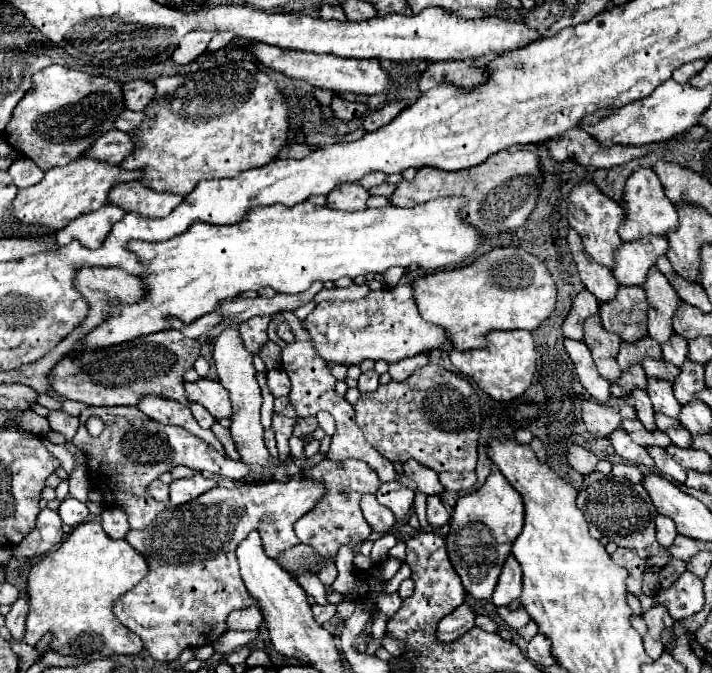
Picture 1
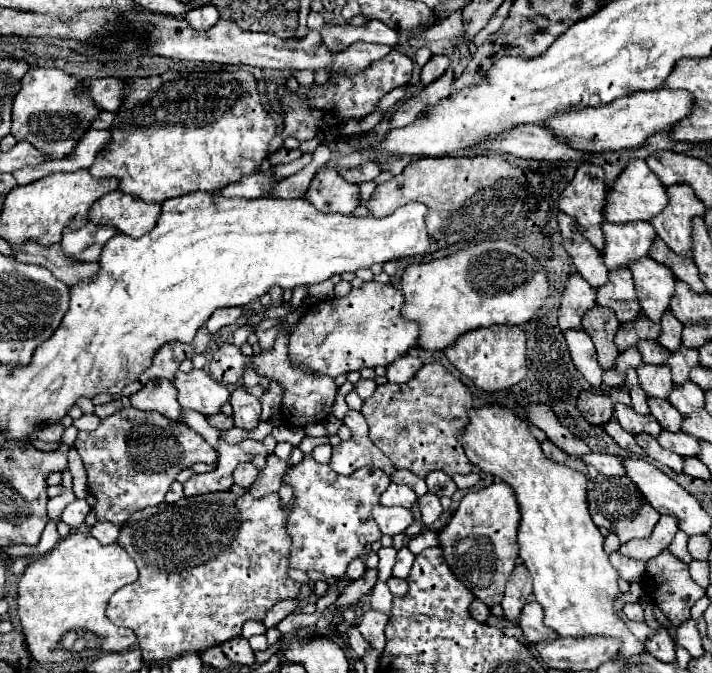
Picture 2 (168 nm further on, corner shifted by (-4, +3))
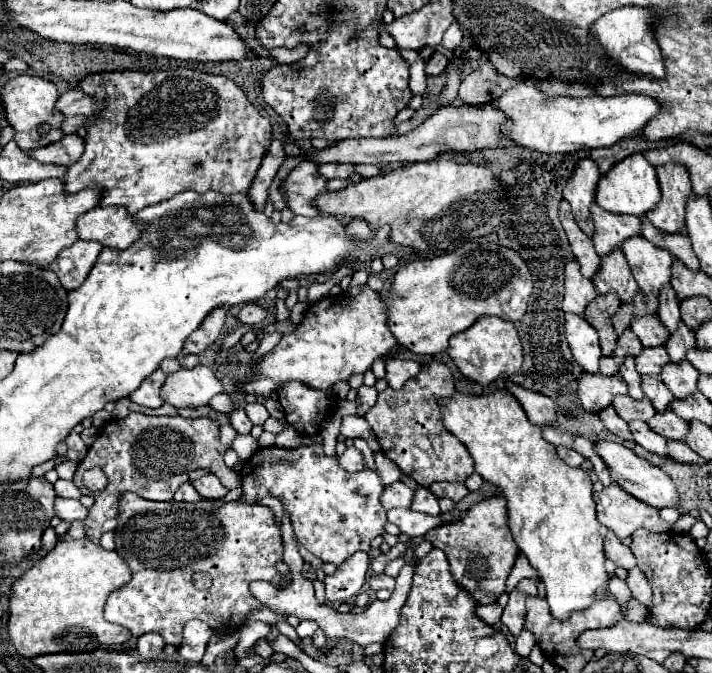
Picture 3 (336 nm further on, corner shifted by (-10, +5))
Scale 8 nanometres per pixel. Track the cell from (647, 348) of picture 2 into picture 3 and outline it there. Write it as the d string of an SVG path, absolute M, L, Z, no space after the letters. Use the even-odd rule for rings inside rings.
M639 317L631 321L631 329L643 347L661 347L669 339L667 329L663 329L663 323L657 317Z

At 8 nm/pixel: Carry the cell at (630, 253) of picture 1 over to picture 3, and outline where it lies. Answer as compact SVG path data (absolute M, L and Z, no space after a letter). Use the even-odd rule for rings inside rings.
M595 203L591 207L591 219L595 223L595 235L591 239L601 257L623 247L627 239L641 235L641 219L635 215L613 215Z

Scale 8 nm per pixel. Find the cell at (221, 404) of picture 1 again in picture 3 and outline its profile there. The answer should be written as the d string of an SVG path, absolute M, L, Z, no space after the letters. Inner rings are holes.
M205 365L177 371L169 375L163 385L165 401L175 407L195 409L201 405L209 405L209 401L219 393L223 393L223 385Z

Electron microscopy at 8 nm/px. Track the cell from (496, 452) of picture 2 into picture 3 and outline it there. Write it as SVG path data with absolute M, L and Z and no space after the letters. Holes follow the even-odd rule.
M493 391L489 395L465 395L455 393L441 401L443 409L443 425L469 449L469 455L475 461L475 471L479 475L497 485L509 505L509 527L513 531L513 539L519 545L521 553L529 559L529 563L539 571L539 579L547 589L547 603L551 607L551 615L559 621L565 621L575 611L587 609L593 601L597 601L597 591L607 591L611 575L605 569L605 553L603 539L607 529L599 525L595 513L593 499L593 481L587 471L579 467L569 467L555 451L555 447L541 437L541 429L531 425L523 407L515 397L507 391Z

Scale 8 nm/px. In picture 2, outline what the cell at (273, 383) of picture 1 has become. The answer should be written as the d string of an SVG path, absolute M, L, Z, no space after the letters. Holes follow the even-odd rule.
M271 381L269 383L269 391L267 393L263 393L261 395L261 407L263 407L263 413L261 413L261 421L269 421L277 411L279 411L279 407L281 407L281 395L283 395L283 391L281 391L281 387L275 383L275 381Z

